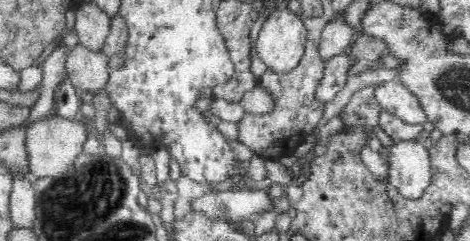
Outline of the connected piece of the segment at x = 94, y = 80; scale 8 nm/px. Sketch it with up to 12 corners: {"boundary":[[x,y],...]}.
{"boundary":[[78,44],[64,62],[80,93],[108,83],[108,57]]}

